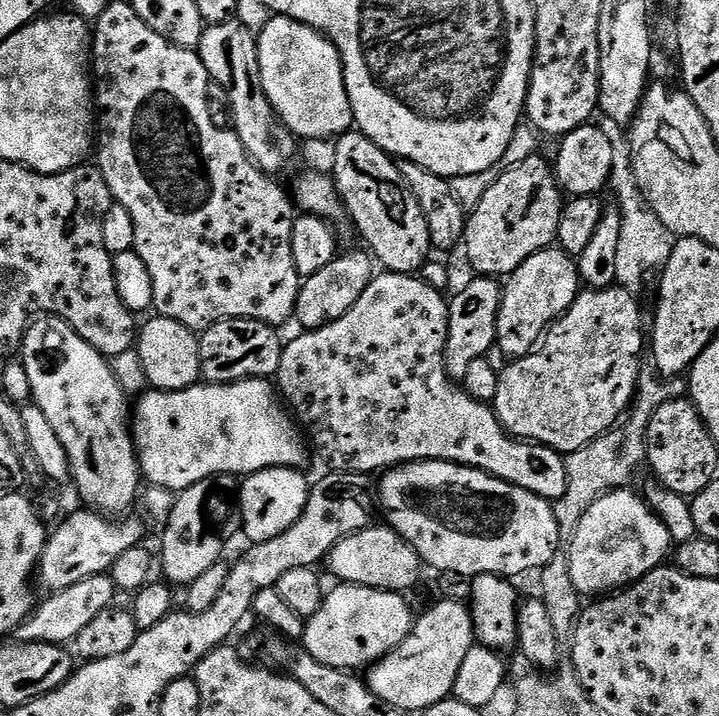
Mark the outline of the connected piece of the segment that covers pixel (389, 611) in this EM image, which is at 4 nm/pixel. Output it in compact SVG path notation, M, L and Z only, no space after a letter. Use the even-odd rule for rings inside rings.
M337 583L314 615L307 617L302 646L326 666L364 670L382 659L410 634L414 611L399 592ZM361 668L361 669L360 669Z

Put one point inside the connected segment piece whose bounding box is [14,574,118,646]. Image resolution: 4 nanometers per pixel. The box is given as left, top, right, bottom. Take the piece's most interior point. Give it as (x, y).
(58, 619)

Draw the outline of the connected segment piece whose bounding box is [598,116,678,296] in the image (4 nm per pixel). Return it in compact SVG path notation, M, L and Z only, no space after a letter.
M601 117L598 127L609 139L610 146L613 147L613 165L611 166L611 178L609 187L616 190L617 205L622 218L621 233L618 236L617 245L617 273L615 275L616 284L628 293L638 296L644 286L644 278L650 269L659 269L670 258L673 248L676 245L677 237L661 220L654 214L652 207L645 202L637 178L634 177L633 150L631 139L625 127L608 117Z

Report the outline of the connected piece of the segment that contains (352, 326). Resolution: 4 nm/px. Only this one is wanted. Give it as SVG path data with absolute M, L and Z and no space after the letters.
M385 271L383 274L373 275L372 281L366 286L362 298L338 318L338 322L330 322L321 328L301 331L292 341L284 344L282 362L278 366L274 380L278 385L279 395L283 403L290 409L291 415L298 421L307 443L316 451L316 456L333 472L363 472L365 474L383 473L402 464L415 464L418 460L445 460L451 464L464 464L467 468L477 468L499 480L510 482L522 490L530 490L544 500L554 502L566 494L566 466L564 456L547 448L544 444L525 442L508 435L500 425L496 416L496 409L491 403L475 400L469 392L464 391L457 381L451 379L444 368L444 347L448 337L448 305L445 293L434 286L428 285L419 275L403 272Z

